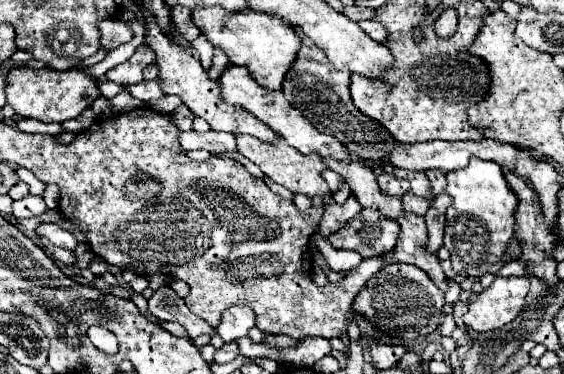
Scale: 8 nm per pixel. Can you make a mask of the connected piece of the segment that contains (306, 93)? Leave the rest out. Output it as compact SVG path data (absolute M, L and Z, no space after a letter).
M297 31L297 35L303 39L303 47L299 49L293 69L287 73L287 79L283 83L283 95L287 97L287 101L295 109L299 109L317 127L317 131L333 135L341 143L345 143L349 153L361 155L361 159L365 159L367 163L387 165L387 153L397 149L401 143L397 143L389 135L389 131L385 131L385 127L381 127L381 123L377 123L375 119L369 119L369 117L361 115L361 111L357 111L357 107L349 95L349 83L351 83L349 75L351 73L337 71L337 69L333 69L333 65L327 65L325 53L315 43L311 43L301 31Z

